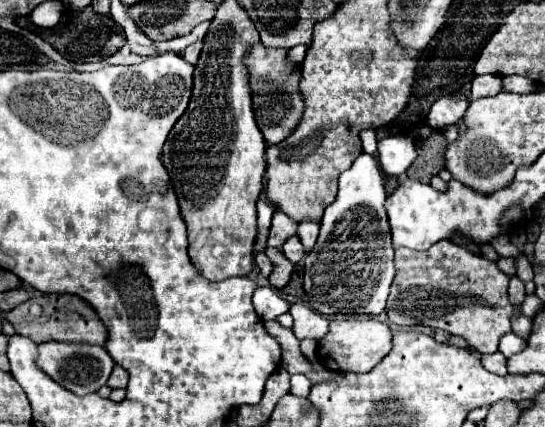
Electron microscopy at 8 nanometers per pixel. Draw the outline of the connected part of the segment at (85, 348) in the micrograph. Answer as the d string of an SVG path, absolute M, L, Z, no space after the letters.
M43 342L37 346L37 366L53 378L63 388L71 390L77 396L85 396L97 392L109 378L115 362L103 346L93 344L65 344L65 342Z

